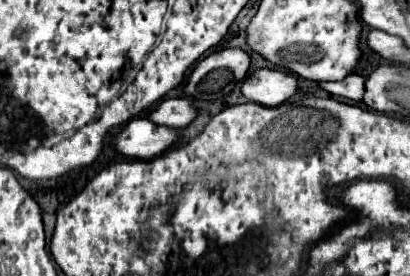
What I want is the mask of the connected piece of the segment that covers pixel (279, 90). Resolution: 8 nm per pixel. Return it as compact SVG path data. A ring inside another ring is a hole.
M262 68L248 74L242 80L240 90L250 102L264 104L264 106L278 106L296 94L298 82L296 76L286 74L282 70Z

